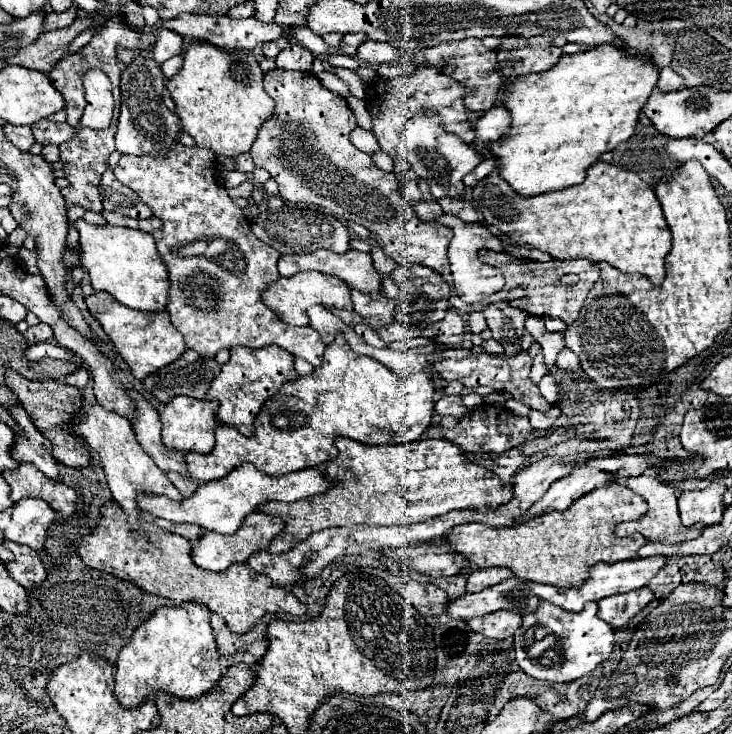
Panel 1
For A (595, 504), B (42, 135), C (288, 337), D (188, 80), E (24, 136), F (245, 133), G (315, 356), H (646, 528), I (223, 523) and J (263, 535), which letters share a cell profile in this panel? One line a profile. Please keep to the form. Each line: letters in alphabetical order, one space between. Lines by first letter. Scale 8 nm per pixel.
A
B
C G
D F
E
H
I
J

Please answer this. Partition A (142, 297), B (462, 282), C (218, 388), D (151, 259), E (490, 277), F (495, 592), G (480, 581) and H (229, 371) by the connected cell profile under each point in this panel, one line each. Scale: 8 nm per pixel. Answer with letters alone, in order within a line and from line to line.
A D
B E
C H
F
G

